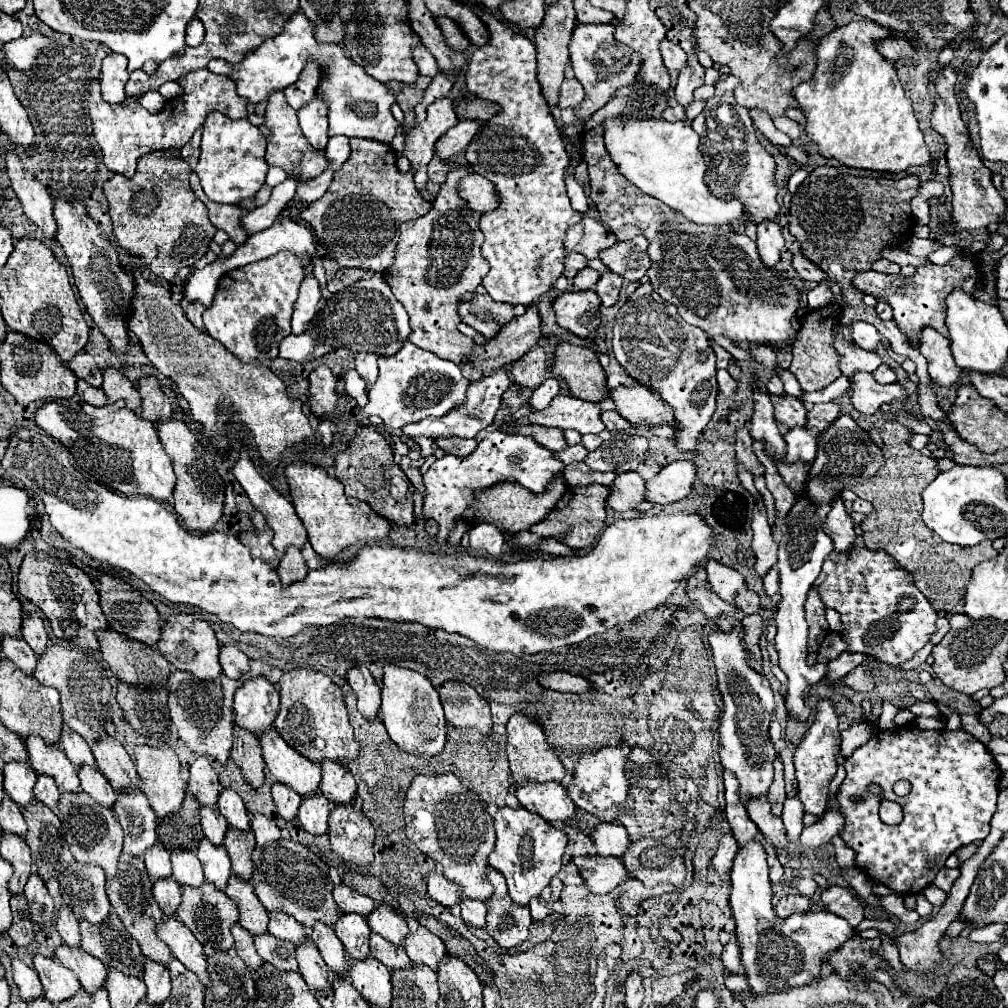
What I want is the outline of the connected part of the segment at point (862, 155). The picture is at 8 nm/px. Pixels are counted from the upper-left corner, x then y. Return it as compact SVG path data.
M859 20L847 26L835 28L827 34L815 48L817 54L817 72L811 82L803 82L793 90L803 114L807 116L805 132L819 146L819 154L827 158L837 158L845 166L863 168L863 170L881 170L881 172L903 172L909 166L921 166L929 162L929 150L919 130L919 122L913 116L913 104L905 96L905 90L899 82L897 68L887 62L877 52L877 40L891 36L891 30L873 22Z

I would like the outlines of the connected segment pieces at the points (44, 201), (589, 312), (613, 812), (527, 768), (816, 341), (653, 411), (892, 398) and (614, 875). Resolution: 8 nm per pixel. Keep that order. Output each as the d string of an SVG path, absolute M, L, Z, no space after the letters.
M13 152L7 154L7 174L9 174L11 186L17 194L17 198L21 200L25 216L37 228L41 228L45 238L55 240L57 222L53 218L53 200L51 200L49 192L41 186L41 182L35 180L33 174L23 170L19 158Z
M593 290L561 294L553 302L553 308L557 314L557 324L581 338L587 338L601 324L601 300Z
M621 742L619 746L605 746L595 754L583 754L577 762L575 774L571 784L567 786L571 800L577 808L587 810L589 814L601 818L603 822L615 822L619 820L623 806L629 804L629 780L625 776L625 764L629 760L631 746L627 742Z
M515 714L507 722L507 758L511 764L511 778L515 784L523 782L561 782L565 776L565 768L557 754L545 740L541 726L533 720L527 720L523 714Z
M827 304L825 308L811 310L805 316L805 320L801 322L801 330L797 332L797 342L793 344L793 362L791 362L789 370L797 376L801 388L805 392L825 388L829 382L833 382L841 374L841 370L839 370L841 356L833 346L833 330L841 324L839 318L841 318L841 306Z
M643 384L639 386L619 386L609 392L615 402L615 410L633 424L643 426L673 426L673 408L653 390Z
M863 372L855 374L851 388L853 388L851 402L863 414L873 414L883 404L889 404L889 402L905 404L909 400L909 394L903 384L899 384L899 382L879 384L879 382L875 382L875 378L871 374L863 374Z
M579 856L575 858L575 864L581 870L581 876L585 878L589 890L595 894L607 894L613 890L613 886L619 886L623 884L623 880L629 878L625 864L615 858Z

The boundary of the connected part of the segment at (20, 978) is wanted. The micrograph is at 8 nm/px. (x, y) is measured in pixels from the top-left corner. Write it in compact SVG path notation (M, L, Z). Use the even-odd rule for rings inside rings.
M13 960L13 980L21 992L21 1000L31 1002L39 996L43 996L43 988L39 984L37 972L29 966L25 966L21 960Z

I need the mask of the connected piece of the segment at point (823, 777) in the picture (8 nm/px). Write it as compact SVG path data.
M831 698L817 700L815 708L815 720L811 728L807 728L803 740L797 746L797 752L793 756L795 762L795 776L799 784L797 798L803 802L805 812L821 815L826 808L829 784L837 772L837 754L841 750L841 730L839 730L839 716L835 710L835 702Z

